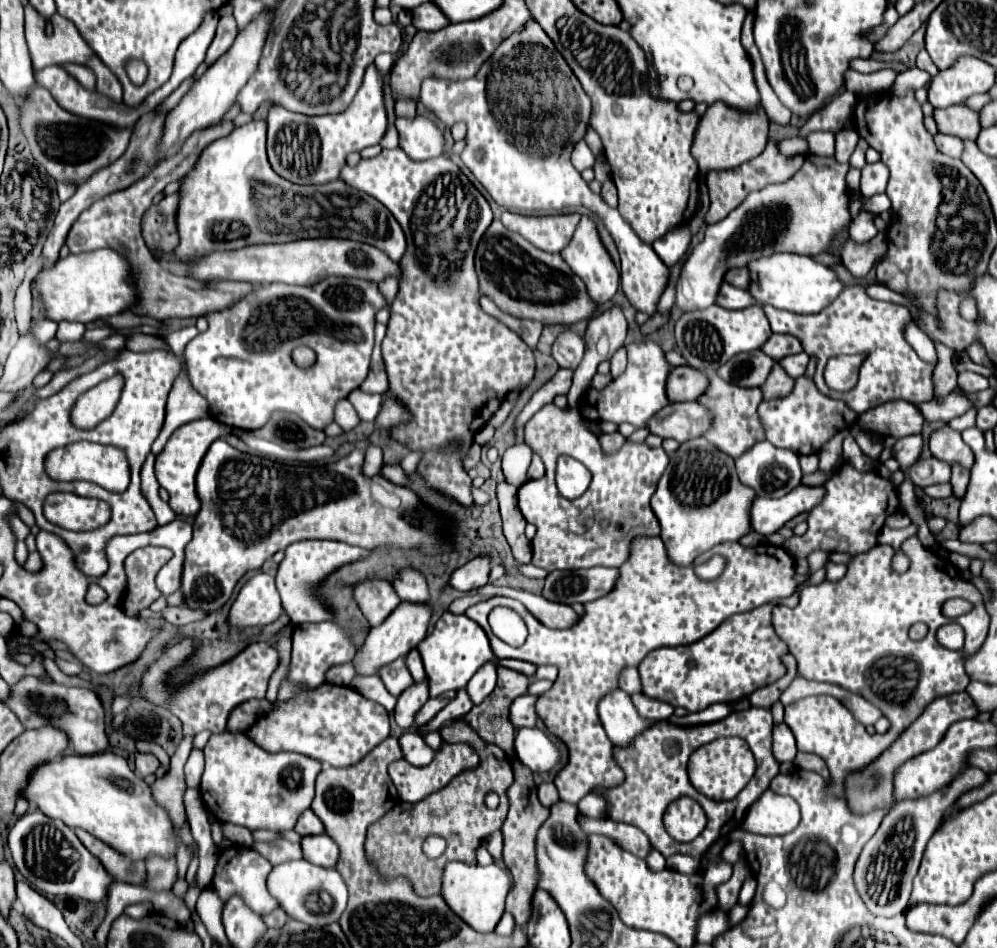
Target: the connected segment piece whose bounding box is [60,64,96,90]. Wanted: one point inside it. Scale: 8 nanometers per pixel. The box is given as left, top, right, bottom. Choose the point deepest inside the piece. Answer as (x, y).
(83, 74)

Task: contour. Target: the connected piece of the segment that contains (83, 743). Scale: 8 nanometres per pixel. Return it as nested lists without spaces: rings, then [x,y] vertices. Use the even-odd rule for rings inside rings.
[[[24,676],[10,690],[12,690],[12,694],[6,700],[6,704],[24,722],[24,726],[28,730],[52,724],[68,734],[70,744],[76,750],[76,754],[96,754],[96,752],[104,752],[108,748],[104,708],[102,708],[102,702],[96,700],[98,696],[94,696],[92,690],[66,688],[56,682],[52,682],[52,684],[42,682],[40,678],[34,678],[34,676]]]

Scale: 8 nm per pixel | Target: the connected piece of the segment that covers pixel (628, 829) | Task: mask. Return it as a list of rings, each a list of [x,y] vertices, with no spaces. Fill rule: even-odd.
[[[578,814],[578,822],[580,822],[580,828],[586,832],[586,834],[602,834],[602,836],[608,836],[612,838],[614,842],[620,842],[620,846],[624,846],[624,850],[632,850],[632,854],[640,856],[640,858],[646,858],[648,850],[652,850],[652,844],[648,840],[648,836],[632,826],[632,824],[624,824],[624,822],[614,822],[614,820],[600,820],[600,818],[588,818],[584,814]]]

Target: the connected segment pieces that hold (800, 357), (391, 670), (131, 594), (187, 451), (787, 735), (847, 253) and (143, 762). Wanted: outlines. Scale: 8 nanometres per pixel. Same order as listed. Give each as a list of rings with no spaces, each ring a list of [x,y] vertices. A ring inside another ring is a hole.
[[[800,352],[800,354],[794,354],[794,356],[786,356],[786,358],[780,360],[780,366],[786,370],[788,376],[800,378],[806,372],[806,366],[808,366],[808,354]]]
[[[398,658],[396,662],[390,662],[388,666],[382,666],[378,670],[384,686],[392,696],[400,696],[408,686],[414,684],[414,678],[410,676],[406,668],[406,658]]]
[[[140,548],[126,558],[126,576],[128,576],[128,594],[124,600],[124,614],[138,618],[140,610],[148,608],[154,600],[160,598],[160,590],[154,584],[156,572],[172,558],[168,548]]]
[[[200,418],[200,420],[192,420],[184,426],[180,426],[170,440],[166,442],[164,450],[156,456],[156,480],[162,488],[168,490],[170,494],[170,508],[176,514],[182,516],[194,516],[200,510],[200,500],[196,496],[196,486],[194,486],[194,478],[198,472],[198,466],[206,454],[206,450],[210,448],[210,444],[214,440],[218,440],[222,434],[228,434],[230,428],[224,426],[222,422],[214,420],[214,418]]]
[[[780,722],[774,726],[774,756],[778,762],[792,762],[796,756],[796,742],[792,730]]]
[[[882,234],[876,236],[872,242],[862,244],[862,246],[854,244],[848,238],[848,242],[844,246],[842,262],[854,278],[864,278],[870,272],[870,268],[876,264],[878,256],[882,256],[882,254],[886,254],[886,238]]]
[[[142,752],[136,754],[136,770],[142,772],[142,776],[154,774],[158,766],[160,766],[160,762],[158,762],[158,758],[154,754],[142,754]]]

